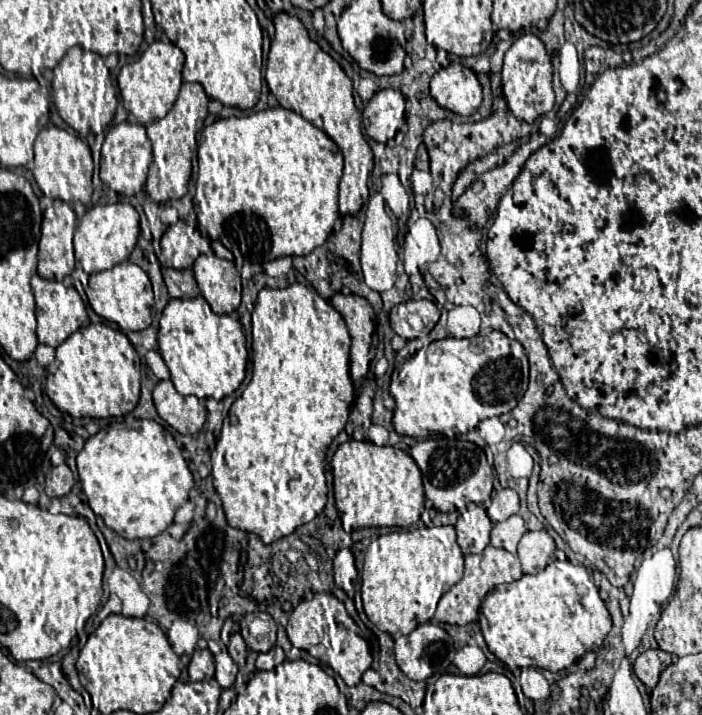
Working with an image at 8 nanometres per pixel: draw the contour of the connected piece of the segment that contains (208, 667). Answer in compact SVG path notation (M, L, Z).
M196 648L192 654L192 660L188 664L188 674L192 682L210 680L214 676L214 656L210 650Z

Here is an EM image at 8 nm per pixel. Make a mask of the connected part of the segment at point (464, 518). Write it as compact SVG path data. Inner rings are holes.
M468 504L454 528L458 532L458 546L464 554L480 554L490 544L492 522L486 510L478 504Z

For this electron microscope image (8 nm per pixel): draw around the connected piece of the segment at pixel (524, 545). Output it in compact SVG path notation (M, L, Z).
M546 530L538 532L526 532L517 547L517 555L520 558L524 574L536 574L542 572L548 562L554 560L556 544L550 538Z

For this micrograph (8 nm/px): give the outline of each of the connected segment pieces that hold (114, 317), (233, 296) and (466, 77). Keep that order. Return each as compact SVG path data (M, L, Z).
M122 262L110 270L92 274L86 296L88 296L92 310L98 316L102 316L108 322L116 322L120 326L120 330L124 330L124 332L144 330L152 324L152 304L154 304L152 284L150 284L150 278L146 276L146 272L132 262Z
M202 254L194 262L194 278L214 314L232 314L240 306L242 281L234 262Z
M450 64L434 74L430 96L458 116L470 116L482 104L482 86L476 74L462 64Z

